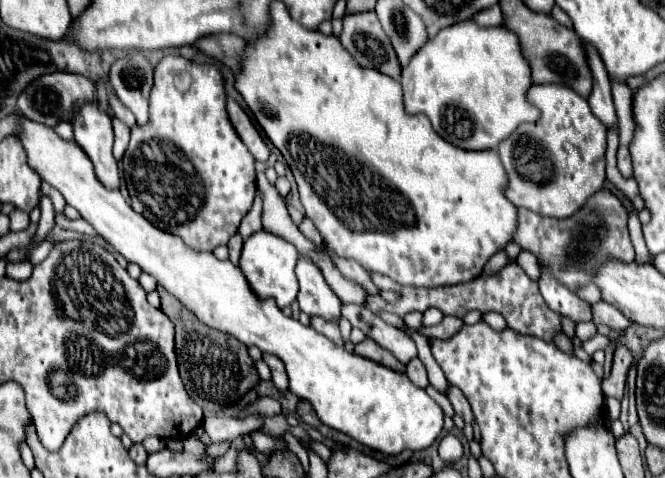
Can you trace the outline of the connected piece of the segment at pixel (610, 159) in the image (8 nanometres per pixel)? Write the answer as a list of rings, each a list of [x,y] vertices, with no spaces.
[[[608,130],[608,150],[606,150],[606,174],[610,184],[616,188],[620,196],[626,196],[632,202],[632,210],[640,212],[644,208],[642,198],[638,194],[638,184],[634,178],[622,178],[616,168],[616,150],[618,150],[618,134]]]

